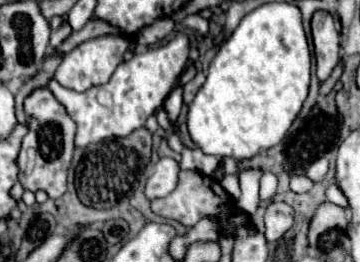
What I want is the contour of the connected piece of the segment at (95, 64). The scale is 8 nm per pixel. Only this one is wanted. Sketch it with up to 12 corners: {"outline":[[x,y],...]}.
{"outline":[[123,35],[63,55],[55,79],[73,91],[103,85],[123,61]]}

